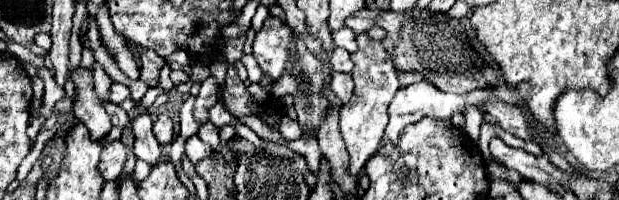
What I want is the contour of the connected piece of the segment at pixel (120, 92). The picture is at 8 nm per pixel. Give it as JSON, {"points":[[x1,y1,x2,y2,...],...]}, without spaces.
{"points":[[112,82,108,100,114,102,114,104,120,104,120,102,124,102,124,100,128,100,128,98,130,98,130,90,128,90,124,84,116,84,116,82]]}

